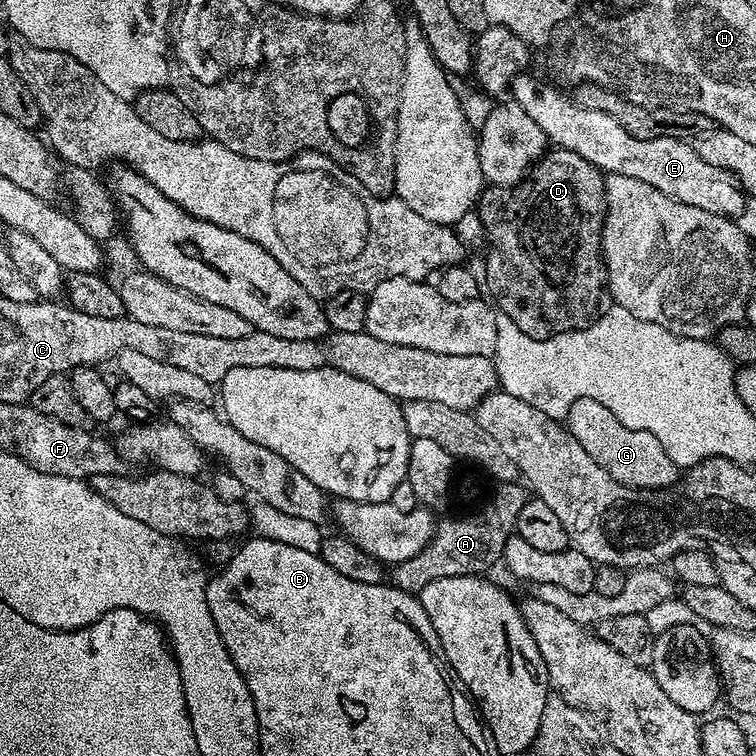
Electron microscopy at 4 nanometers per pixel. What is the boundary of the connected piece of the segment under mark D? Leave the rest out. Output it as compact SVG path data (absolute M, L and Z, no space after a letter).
M553 147L533 164L525 179L509 188L488 186L480 193L480 224L492 243L482 271L482 284L491 303L504 312L523 335L545 340L563 332L576 332L598 322L602 314L613 311L608 267L604 265L602 251L606 210L604 178L605 173L586 162L586 158L565 148Z

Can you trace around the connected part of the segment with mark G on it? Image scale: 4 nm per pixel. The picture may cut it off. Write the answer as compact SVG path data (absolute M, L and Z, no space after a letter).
M578 398L572 403L566 427L578 446L582 446L582 450L586 450L586 454L590 454L590 458L594 458L594 462L598 462L598 466L610 474L610 478L622 482L622 486L668 488L678 479L676 463L670 454L666 454L666 450L662 450L662 442L658 442L654 434L634 430L618 422L618 418L614 418L614 414L610 414L602 402L594 402L594 398Z

